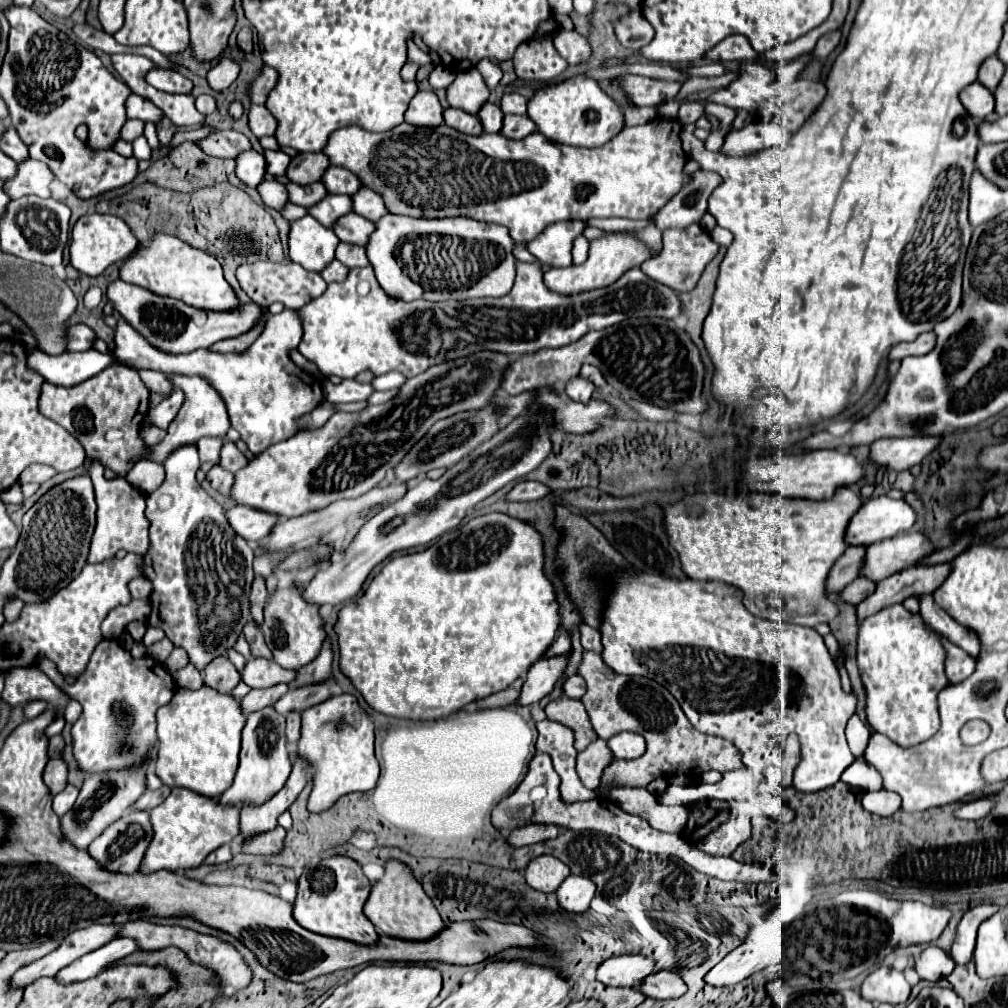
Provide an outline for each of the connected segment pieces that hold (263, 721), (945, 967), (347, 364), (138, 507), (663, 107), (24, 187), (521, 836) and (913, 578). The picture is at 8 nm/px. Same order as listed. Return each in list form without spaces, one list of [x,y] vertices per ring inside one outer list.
[[[272,705],[264,707],[260,711],[248,713],[246,725],[242,729],[242,749],[240,749],[240,767],[236,771],[234,783],[220,795],[220,801],[230,803],[262,803],[270,799],[276,791],[282,789],[286,783],[290,771],[292,771],[292,759],[286,749],[286,717],[278,713]]]
[[[930,945],[920,953],[920,957],[916,959],[914,969],[920,975],[920,979],[940,981],[940,979],[950,975],[954,965],[956,963],[952,961],[952,957],[944,949],[940,949],[936,945]]]
[[[518,263],[516,265],[516,283],[512,291],[498,299],[468,299],[468,301],[448,301],[448,303],[430,303],[430,301],[400,301],[392,299],[384,293],[372,267],[350,269],[348,279],[344,283],[330,283],[326,293],[312,303],[296,309],[296,315],[302,321],[302,343],[300,353],[316,363],[324,377],[338,375],[342,379],[352,379],[360,371],[372,371],[374,375],[382,375],[388,371],[398,371],[404,377],[414,377],[420,371],[444,363],[446,359],[458,359],[476,351],[508,351],[512,357],[520,357],[526,353],[536,353],[544,347],[564,347],[578,341],[590,329],[600,331],[604,327],[616,325],[628,317],[664,317],[672,319],[680,313],[678,293],[652,281],[648,275],[634,267],[626,271],[612,287],[604,287],[600,291],[586,291],[584,295],[556,295],[548,291],[542,283],[542,265],[540,263]]]
[[[84,461],[86,471],[90,473],[90,479],[94,483],[94,493],[96,493],[96,529],[90,545],[90,555],[88,563],[100,563],[106,559],[112,559],[116,551],[124,549],[130,553],[148,553],[150,549],[150,537],[148,537],[148,519],[144,515],[146,509],[146,497],[140,489],[132,487],[126,479],[116,477],[116,479],[106,479],[102,475],[102,465],[96,461]]]
[[[674,100],[667,101],[660,105],[658,115],[666,119],[676,119],[680,104]]]
[[[28,159],[24,163],[18,163],[16,179],[10,179],[4,183],[4,191],[8,197],[24,197],[24,195],[38,195],[38,197],[50,197],[50,183],[54,179],[54,173],[48,165]]]
[[[528,823],[522,825],[518,829],[514,829],[508,835],[508,843],[514,847],[522,847],[522,845],[532,845],[532,843],[540,843],[546,839],[552,839],[560,833],[560,827],[556,825],[546,825],[546,823]]]
[[[948,563],[914,565],[882,579],[876,591],[858,605],[858,621],[895,603],[902,603],[912,595],[928,595],[940,587],[948,577]]]

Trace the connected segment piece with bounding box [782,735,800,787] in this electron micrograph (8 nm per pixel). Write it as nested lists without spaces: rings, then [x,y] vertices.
[[[790,735],[788,745],[786,745],[786,751],[784,751],[784,779],[782,779],[782,785],[784,787],[790,787],[792,785],[792,771],[794,771],[794,767],[796,767],[798,761],[800,761],[798,741],[796,741],[794,735]]]

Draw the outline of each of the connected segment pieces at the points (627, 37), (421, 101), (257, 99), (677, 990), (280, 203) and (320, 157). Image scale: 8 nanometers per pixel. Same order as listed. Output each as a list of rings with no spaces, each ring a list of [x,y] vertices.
[[[632,11],[618,21],[616,37],[620,39],[620,43],[624,47],[638,51],[652,41],[654,29],[652,29],[650,23],[646,23],[646,19],[642,17],[640,11]]]
[[[418,91],[406,111],[406,123],[416,127],[440,127],[444,123],[442,105],[434,91]]]
[[[264,67],[262,75],[252,83],[252,91],[250,91],[252,103],[264,105],[268,99],[268,93],[276,87],[276,83],[278,83],[278,71],[274,71],[272,67]]]
[[[658,971],[646,977],[638,989],[654,999],[674,999],[682,997],[688,991],[688,985],[676,971]]]
[[[276,179],[260,183],[260,189],[258,189],[258,191],[260,191],[260,195],[262,195],[264,203],[266,203],[268,207],[276,209],[276,211],[282,211],[282,209],[290,203],[286,185],[284,185],[284,183],[280,183],[280,181],[276,181]]]
[[[300,153],[298,157],[292,159],[292,163],[288,167],[288,179],[298,185],[322,181],[322,175],[328,169],[328,165],[330,165],[330,161],[324,153],[312,153],[312,155]]]

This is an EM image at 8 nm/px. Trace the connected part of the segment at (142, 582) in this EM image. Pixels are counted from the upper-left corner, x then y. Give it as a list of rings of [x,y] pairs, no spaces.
[[[136,577],[130,583],[130,593],[134,599],[150,599],[152,595],[152,581],[146,577]]]

